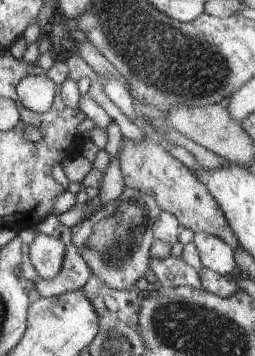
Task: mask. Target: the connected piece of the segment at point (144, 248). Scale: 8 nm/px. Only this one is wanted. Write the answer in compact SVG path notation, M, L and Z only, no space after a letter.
M125 188L121 198L98 209L72 227L72 242L91 273L108 288L129 291L150 268L150 247L156 238L152 227L162 211L152 196Z

